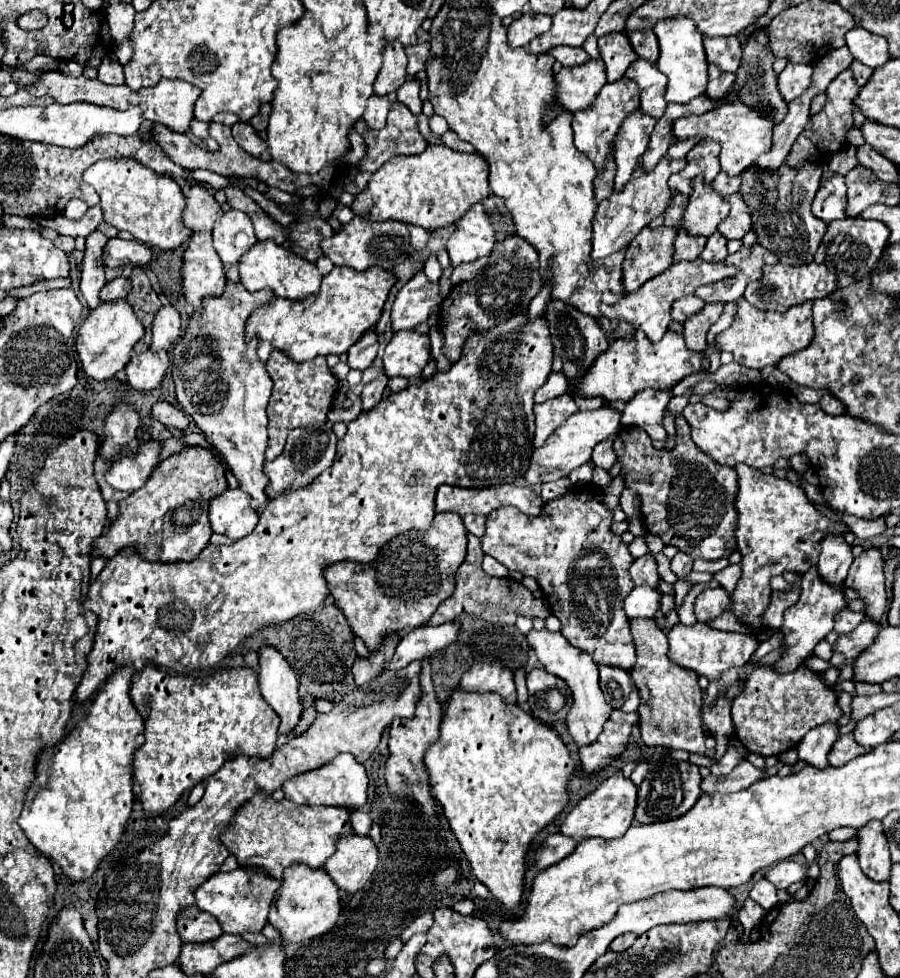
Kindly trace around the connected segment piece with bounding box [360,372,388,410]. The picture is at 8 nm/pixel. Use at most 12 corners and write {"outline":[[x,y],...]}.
{"outline":[[380,372],[364,386],[362,408],[372,408],[382,400],[388,378]]}

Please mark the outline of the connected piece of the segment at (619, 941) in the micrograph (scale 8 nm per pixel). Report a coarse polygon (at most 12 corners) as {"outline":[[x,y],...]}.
{"outline":[[624,934],[610,944],[612,952],[624,952],[634,944],[636,934]]}

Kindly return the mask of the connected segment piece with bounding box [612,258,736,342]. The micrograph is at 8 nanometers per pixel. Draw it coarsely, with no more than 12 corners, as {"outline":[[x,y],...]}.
{"outline":[[676,262],[614,304],[612,322],[652,342],[674,300],[736,274],[724,262]]}

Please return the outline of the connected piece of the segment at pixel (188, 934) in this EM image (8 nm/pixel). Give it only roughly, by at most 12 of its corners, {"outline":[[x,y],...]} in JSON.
{"outline":[[188,906],[178,914],[182,942],[210,942],[222,928]]}

